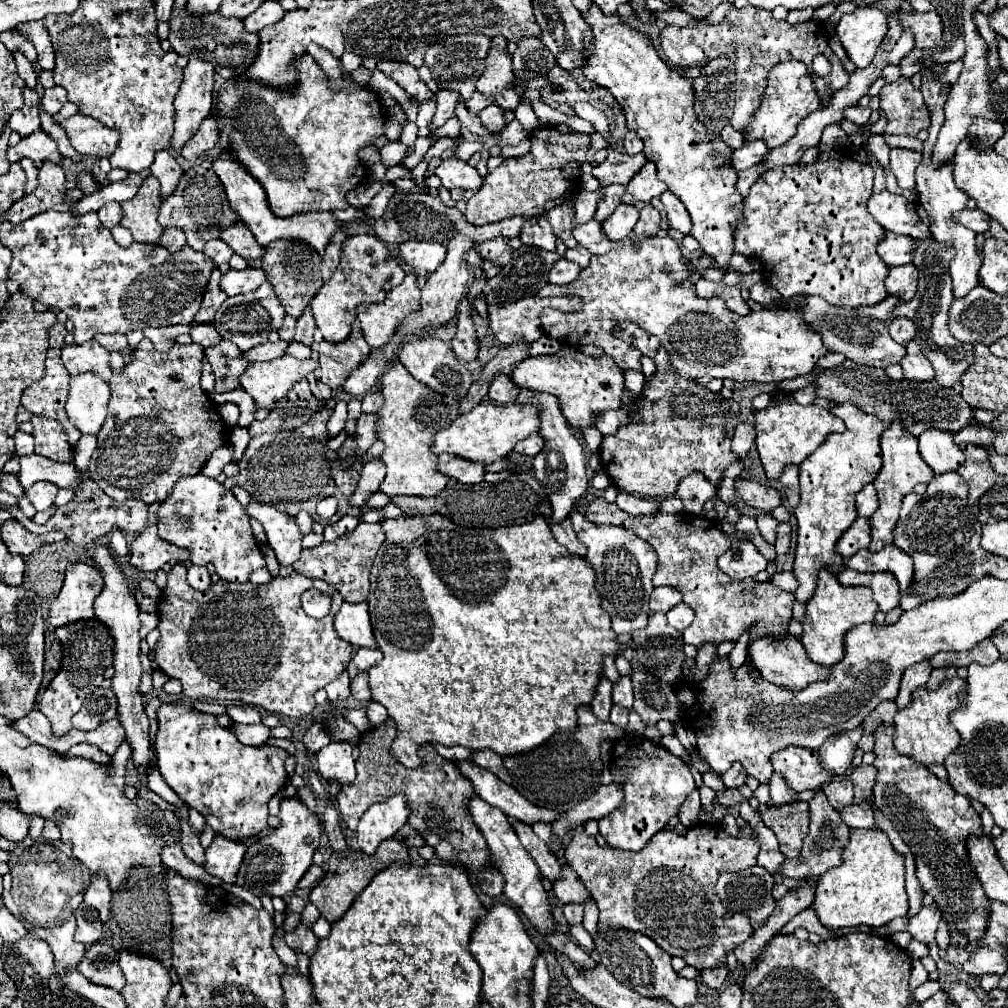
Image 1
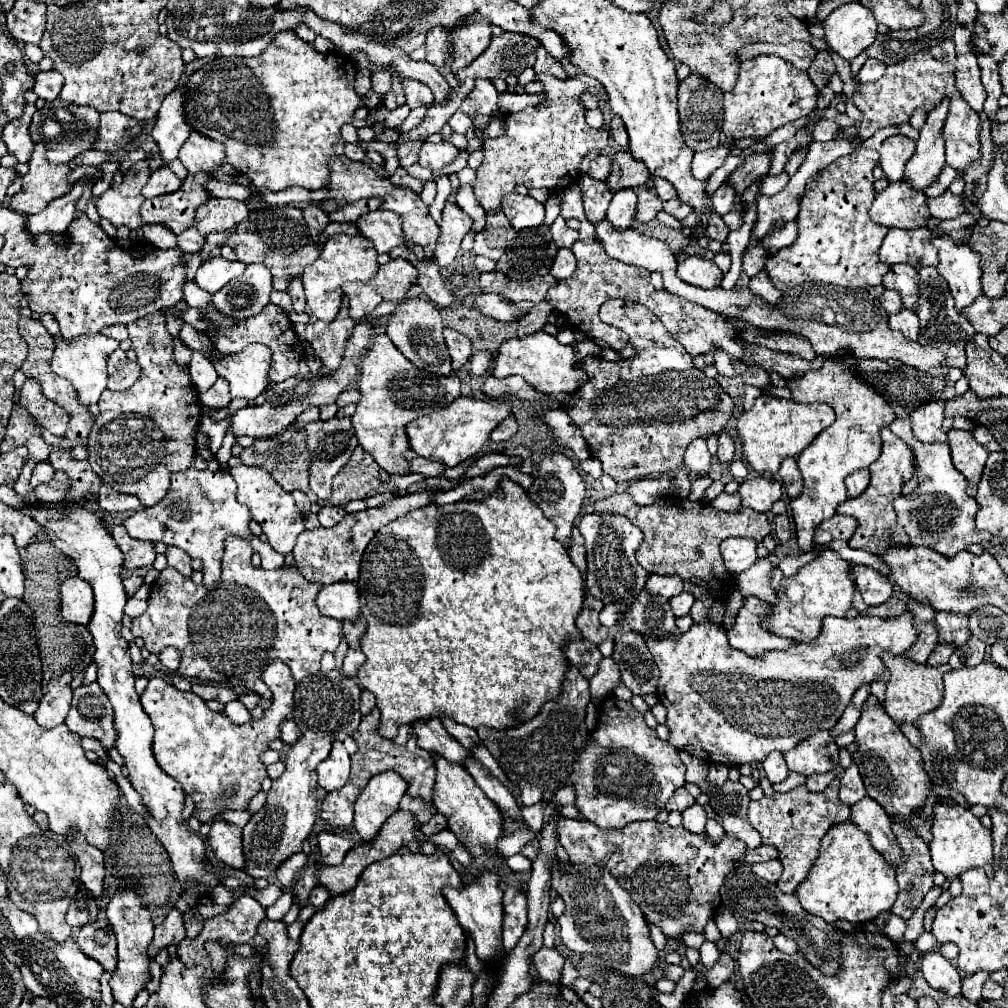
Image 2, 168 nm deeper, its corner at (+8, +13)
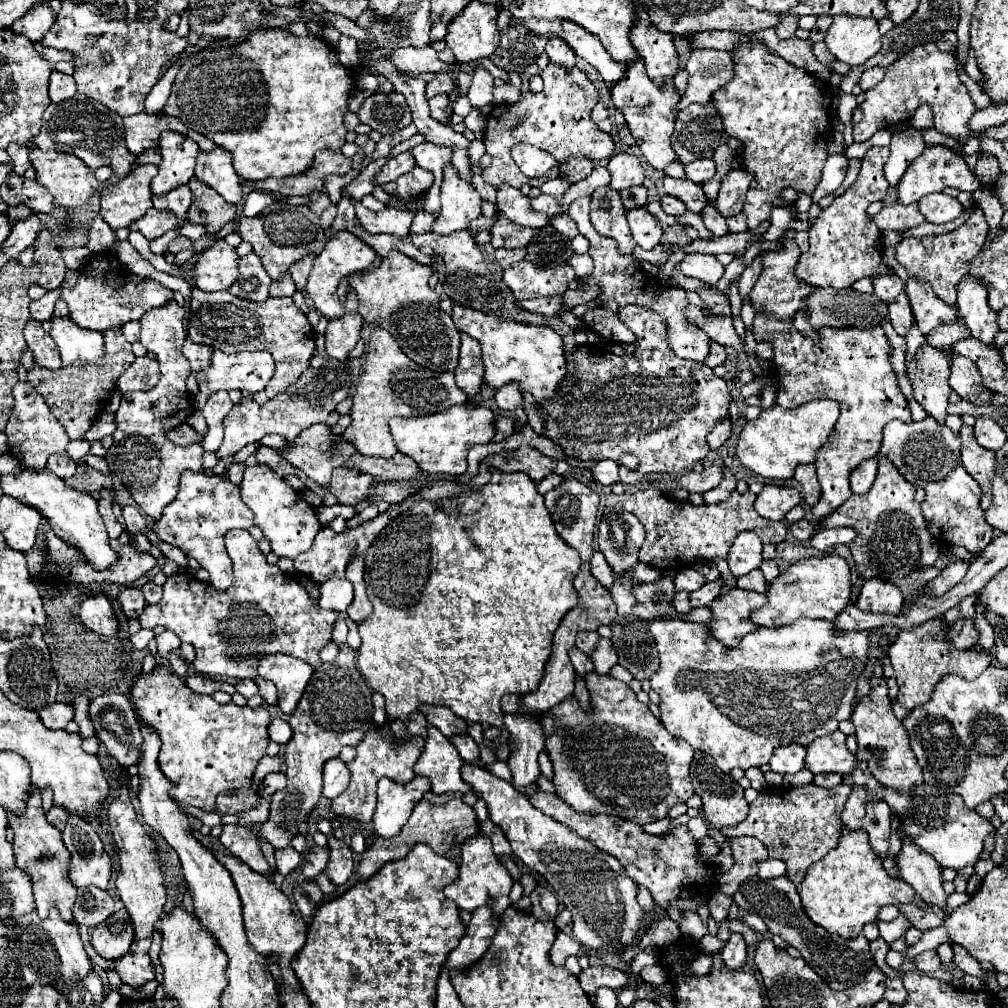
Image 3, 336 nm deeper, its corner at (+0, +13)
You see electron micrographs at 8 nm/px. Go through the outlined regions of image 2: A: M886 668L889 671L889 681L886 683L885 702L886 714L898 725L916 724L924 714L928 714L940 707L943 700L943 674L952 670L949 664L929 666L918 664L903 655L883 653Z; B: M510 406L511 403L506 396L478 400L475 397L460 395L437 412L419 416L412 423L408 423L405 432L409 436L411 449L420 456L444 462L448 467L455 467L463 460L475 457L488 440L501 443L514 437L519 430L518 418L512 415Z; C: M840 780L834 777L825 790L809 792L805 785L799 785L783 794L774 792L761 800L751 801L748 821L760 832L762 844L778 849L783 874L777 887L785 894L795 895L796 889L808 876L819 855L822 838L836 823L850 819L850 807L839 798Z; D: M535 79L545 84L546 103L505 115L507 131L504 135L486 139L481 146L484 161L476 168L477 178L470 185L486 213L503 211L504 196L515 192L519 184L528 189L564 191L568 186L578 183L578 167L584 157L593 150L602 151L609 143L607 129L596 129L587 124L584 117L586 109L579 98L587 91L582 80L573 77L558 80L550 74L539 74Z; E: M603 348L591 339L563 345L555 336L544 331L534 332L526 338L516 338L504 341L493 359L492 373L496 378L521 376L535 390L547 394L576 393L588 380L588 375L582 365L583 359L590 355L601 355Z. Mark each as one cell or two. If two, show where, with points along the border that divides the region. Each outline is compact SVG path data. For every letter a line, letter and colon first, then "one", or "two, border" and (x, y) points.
A: one
B: two, border (512, 416), (510, 415), (489, 435), (490, 439)
C: one
D: one
E: one

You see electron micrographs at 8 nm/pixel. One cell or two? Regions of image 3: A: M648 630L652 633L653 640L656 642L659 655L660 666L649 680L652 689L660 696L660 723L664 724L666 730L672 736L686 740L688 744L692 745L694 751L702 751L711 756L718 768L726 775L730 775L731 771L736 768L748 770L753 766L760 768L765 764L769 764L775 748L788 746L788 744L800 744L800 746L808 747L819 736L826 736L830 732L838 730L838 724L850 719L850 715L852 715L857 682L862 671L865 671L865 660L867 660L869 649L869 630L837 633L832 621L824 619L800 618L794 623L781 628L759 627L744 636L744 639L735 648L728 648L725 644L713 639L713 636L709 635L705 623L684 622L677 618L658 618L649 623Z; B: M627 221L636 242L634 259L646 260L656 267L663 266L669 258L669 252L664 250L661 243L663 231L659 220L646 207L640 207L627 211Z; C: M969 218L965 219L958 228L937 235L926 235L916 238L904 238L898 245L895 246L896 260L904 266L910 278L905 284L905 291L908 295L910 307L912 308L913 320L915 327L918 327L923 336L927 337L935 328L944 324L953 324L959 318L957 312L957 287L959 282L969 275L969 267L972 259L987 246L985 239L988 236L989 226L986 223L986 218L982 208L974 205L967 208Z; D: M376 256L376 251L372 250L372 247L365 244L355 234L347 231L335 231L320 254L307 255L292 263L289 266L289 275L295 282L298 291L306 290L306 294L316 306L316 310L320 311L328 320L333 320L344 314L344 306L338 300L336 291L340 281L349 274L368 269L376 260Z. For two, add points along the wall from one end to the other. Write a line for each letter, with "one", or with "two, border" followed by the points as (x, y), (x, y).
A: one
B: two, border (661, 244), (650, 249), (644, 249), (636, 245)
C: two, border (910, 277), (918, 278), (944, 302), (956, 307)
D: two, border (314, 256), (304, 285), (305, 288)

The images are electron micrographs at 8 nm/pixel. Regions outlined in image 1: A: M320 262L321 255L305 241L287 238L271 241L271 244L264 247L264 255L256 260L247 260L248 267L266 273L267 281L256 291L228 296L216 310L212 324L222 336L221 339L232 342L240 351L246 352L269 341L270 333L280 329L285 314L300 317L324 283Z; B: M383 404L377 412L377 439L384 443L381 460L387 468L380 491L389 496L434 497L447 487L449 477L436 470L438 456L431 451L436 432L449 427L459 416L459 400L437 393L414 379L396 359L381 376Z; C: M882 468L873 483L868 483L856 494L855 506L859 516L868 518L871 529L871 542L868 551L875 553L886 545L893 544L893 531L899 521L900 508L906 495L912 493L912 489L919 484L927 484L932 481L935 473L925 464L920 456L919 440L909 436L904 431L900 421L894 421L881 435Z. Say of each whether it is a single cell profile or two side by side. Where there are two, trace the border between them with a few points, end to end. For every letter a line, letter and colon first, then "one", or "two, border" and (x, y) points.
A: two, border (267, 279), (277, 296), (285, 313)
B: one
C: two, border (873, 483), (878, 505), (869, 518)

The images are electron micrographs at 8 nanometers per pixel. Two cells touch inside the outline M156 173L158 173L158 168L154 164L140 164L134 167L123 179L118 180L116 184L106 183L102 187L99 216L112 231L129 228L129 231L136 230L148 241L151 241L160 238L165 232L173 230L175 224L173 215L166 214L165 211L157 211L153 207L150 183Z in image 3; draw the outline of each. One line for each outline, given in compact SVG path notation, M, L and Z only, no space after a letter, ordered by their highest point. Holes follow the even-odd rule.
M140 164L116 184L102 187L99 216L112 231L129 228L153 207L150 183L156 173L154 164Z
M150 207L144 214L143 218L139 218L133 224L130 224L129 231L140 232L148 241L160 238L162 234L173 230L174 217L166 214L165 211L157 211L154 207Z

